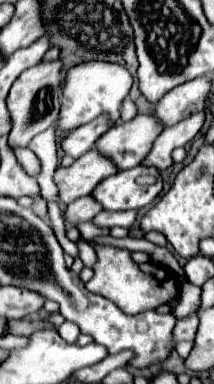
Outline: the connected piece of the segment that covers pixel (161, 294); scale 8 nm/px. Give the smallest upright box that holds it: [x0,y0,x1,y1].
[86,244,178,314]

